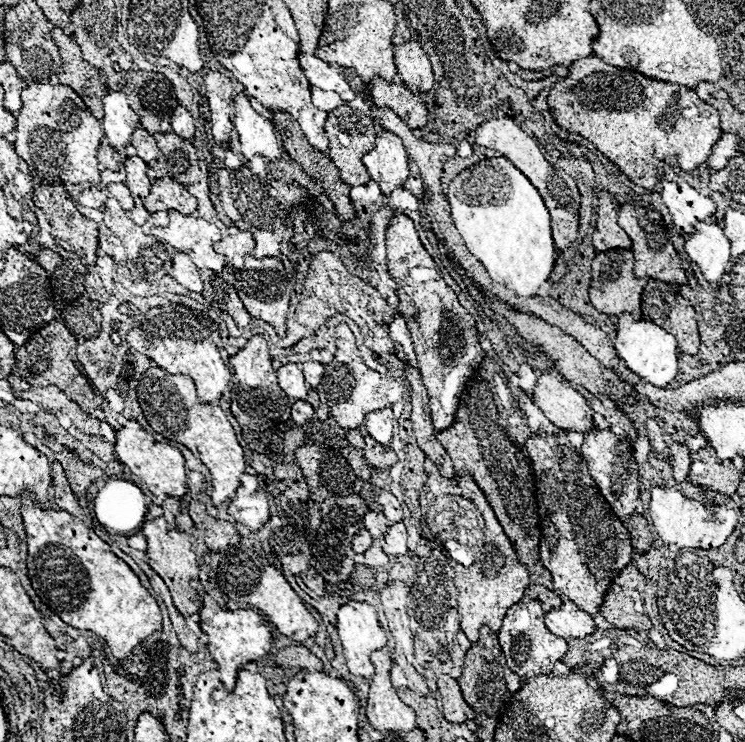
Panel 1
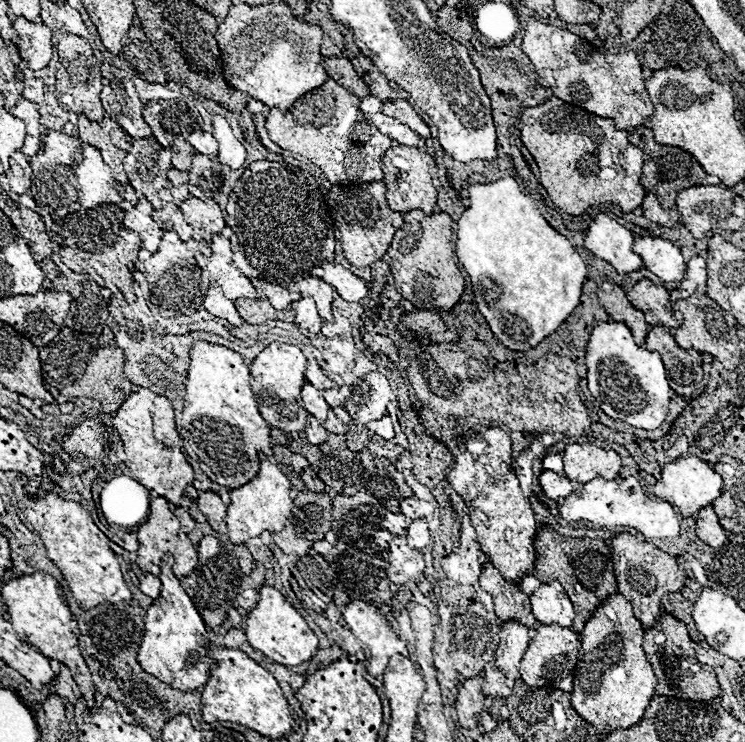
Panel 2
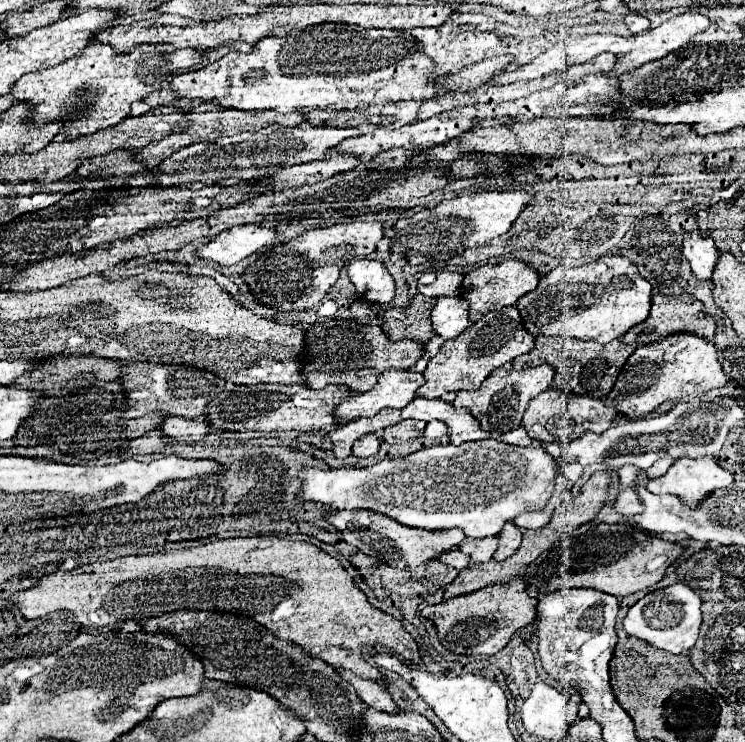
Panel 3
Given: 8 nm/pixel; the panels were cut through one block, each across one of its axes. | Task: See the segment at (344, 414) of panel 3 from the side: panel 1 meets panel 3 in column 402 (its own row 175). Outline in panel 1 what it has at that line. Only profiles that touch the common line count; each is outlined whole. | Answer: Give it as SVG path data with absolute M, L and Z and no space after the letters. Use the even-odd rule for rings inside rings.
M388 130L376 134L374 148L362 154L362 162L368 168L370 178L378 182L384 194L402 186L408 174L408 154L400 138Z

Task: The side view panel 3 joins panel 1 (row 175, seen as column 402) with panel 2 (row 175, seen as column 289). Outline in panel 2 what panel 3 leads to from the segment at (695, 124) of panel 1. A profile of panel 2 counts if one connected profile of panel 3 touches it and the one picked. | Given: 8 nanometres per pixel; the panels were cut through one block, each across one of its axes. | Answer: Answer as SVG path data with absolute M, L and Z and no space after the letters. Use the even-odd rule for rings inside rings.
M552 96L540 106L526 108L522 112L518 128L520 128L520 140L530 150L532 158L540 168L540 184L546 188L554 206L562 208L572 216L580 216L588 208L594 208L598 204L614 204L622 212L632 212L642 204L642 198L646 196L640 184L642 164L644 164L642 150L632 146L628 142L628 134L624 130L618 130L610 118L600 118L592 112L586 112L578 106L572 106Z

